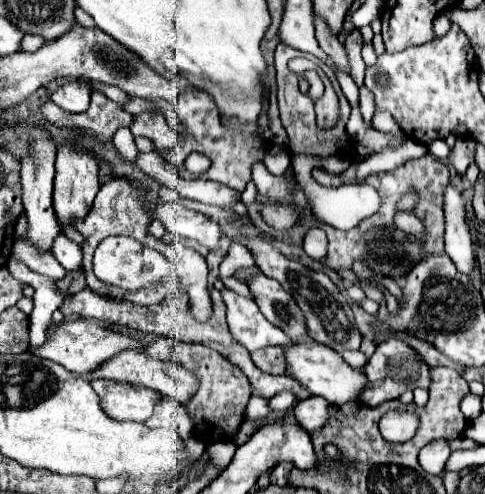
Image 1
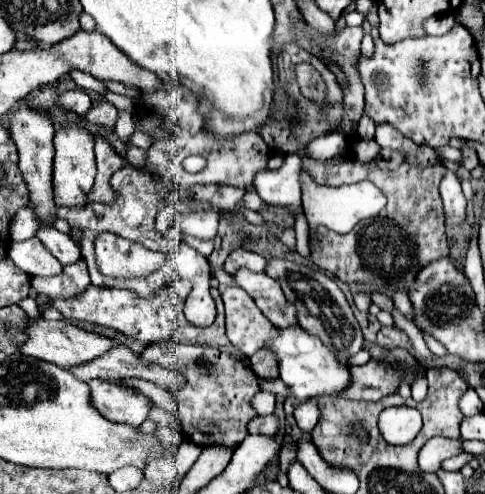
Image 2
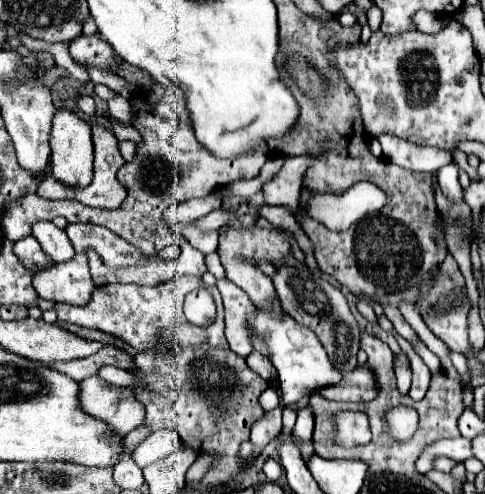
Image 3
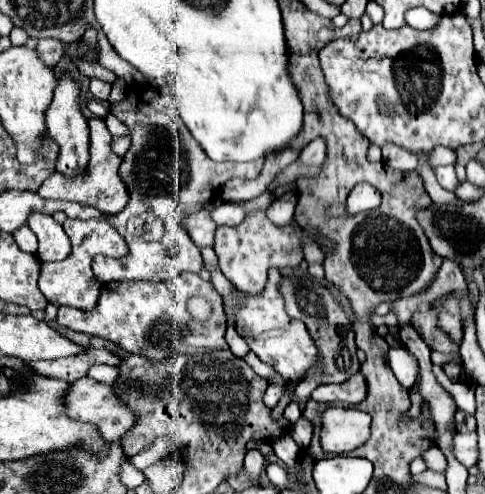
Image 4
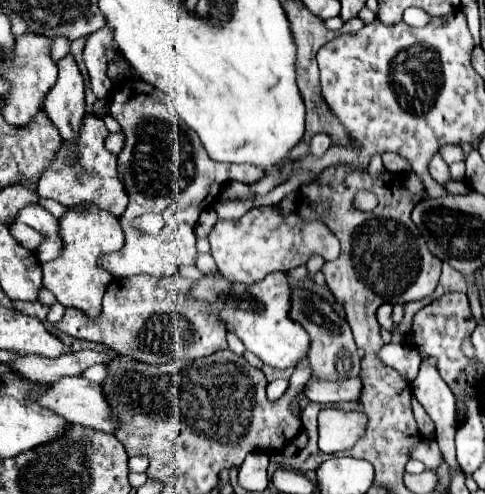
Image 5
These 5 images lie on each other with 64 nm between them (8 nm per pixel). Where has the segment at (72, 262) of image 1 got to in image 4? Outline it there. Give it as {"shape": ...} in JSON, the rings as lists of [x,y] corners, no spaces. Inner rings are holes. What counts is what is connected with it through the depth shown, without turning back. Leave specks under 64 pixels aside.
{"shape":[[[32,212],[26,218],[26,224],[38,238],[38,258],[44,260],[64,260],[70,254],[70,240],[62,226],[48,214]]]}

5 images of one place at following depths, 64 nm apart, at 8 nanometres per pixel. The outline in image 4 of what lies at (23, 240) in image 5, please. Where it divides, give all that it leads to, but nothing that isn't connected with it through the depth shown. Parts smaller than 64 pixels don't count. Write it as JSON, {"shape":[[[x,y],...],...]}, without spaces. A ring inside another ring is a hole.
{"shape":[[[20,226],[12,236],[14,236],[16,244],[18,244],[24,252],[36,254],[36,236],[34,236],[34,232],[32,232],[28,226]]]}

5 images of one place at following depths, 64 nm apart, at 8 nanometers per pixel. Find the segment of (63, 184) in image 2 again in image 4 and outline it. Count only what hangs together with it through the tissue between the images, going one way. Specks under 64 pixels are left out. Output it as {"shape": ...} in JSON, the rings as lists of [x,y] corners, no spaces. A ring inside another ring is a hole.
{"shape":[[[62,72],[54,88],[54,98],[46,110],[46,126],[48,134],[60,146],[56,170],[66,176],[76,176],[78,172],[82,172],[88,164],[88,122],[80,110],[80,82],[70,72]]]}

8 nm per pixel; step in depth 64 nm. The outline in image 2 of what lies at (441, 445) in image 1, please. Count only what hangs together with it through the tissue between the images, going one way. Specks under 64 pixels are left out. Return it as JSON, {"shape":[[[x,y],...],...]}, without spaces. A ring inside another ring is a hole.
{"shape":[[[432,438],[424,444],[418,456],[418,464],[422,472],[436,472],[440,470],[442,460],[462,454],[462,440],[448,440],[448,438]]]}

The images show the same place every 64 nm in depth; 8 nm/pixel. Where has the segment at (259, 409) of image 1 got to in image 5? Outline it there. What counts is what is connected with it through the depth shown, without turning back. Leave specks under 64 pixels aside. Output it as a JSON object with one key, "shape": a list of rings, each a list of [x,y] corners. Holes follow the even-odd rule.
{"shape":[[[272,380],[268,384],[268,398],[278,400],[288,390],[288,380]]]}

